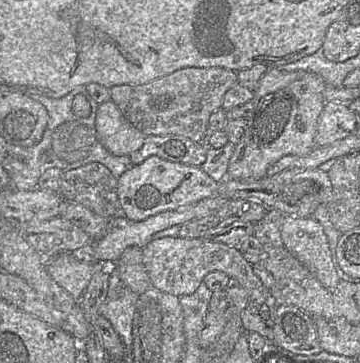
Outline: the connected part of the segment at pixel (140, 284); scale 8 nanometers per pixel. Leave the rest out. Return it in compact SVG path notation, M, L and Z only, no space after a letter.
M126 248L115 262L115 267L124 285L135 294L141 295L153 287L143 265L143 248Z

